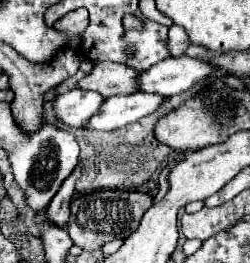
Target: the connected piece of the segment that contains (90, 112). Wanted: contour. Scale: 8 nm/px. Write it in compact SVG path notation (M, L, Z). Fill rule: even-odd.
M76 88L76 90L70 90L56 98L54 110L56 110L56 116L64 124L84 128L88 124L88 120L100 110L102 102L104 102L104 98L98 92Z

